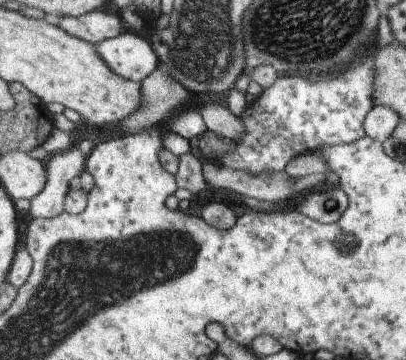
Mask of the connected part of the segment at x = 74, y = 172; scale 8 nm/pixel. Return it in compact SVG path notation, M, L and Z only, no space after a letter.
M77 145L67 151L49 157L47 161L48 183L44 191L30 200L29 213L33 219L51 219L65 212L65 198L71 190L71 181L87 169L87 157Z

